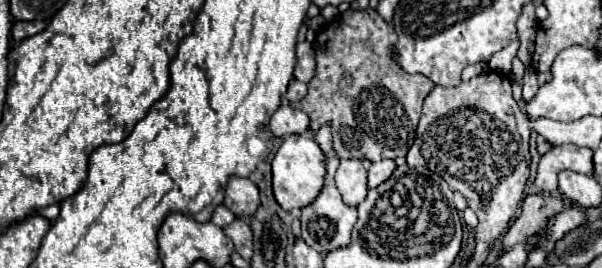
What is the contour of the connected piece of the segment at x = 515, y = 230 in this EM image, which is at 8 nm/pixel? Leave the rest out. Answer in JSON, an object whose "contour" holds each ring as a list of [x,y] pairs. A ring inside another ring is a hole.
{"contour":[[[538,192],[538,194],[528,194],[522,202],[522,214],[520,218],[508,228],[502,244],[504,250],[512,248],[518,242],[524,242],[526,236],[532,234],[542,234],[546,220],[554,214],[564,210],[564,200],[560,194],[550,194],[550,192]]]}

